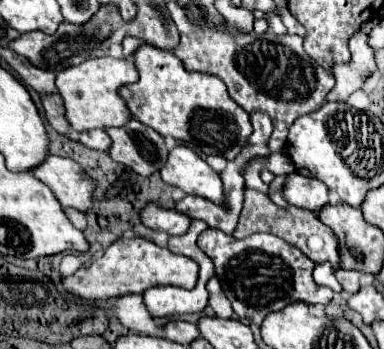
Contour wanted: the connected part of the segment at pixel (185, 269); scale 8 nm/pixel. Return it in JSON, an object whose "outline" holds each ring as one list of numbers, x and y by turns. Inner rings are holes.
{"outline":[[119,237,113,245,105,249,89,267,77,269,73,275,61,277,63,289,81,299,107,299,127,293,143,293,155,285,177,285,177,287,195,287,197,283,197,263,185,255,175,255,165,247,155,245,143,237]]}

